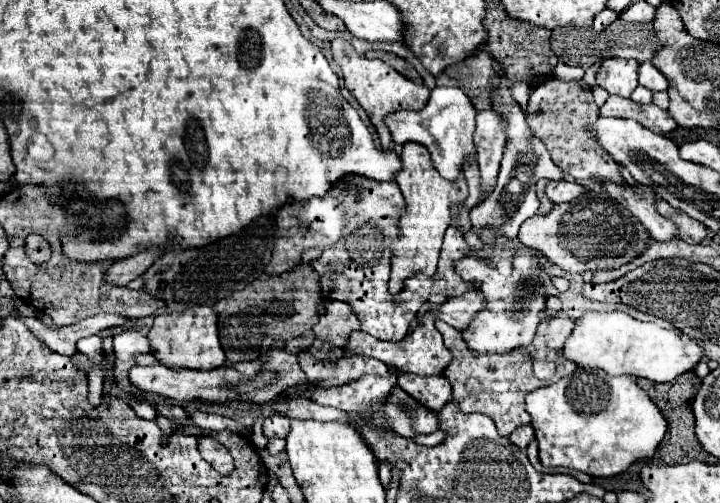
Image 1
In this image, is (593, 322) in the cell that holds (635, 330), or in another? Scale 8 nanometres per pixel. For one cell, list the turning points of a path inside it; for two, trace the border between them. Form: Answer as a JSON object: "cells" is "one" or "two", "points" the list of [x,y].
{"cells":"one","points":[[614,326]]}

